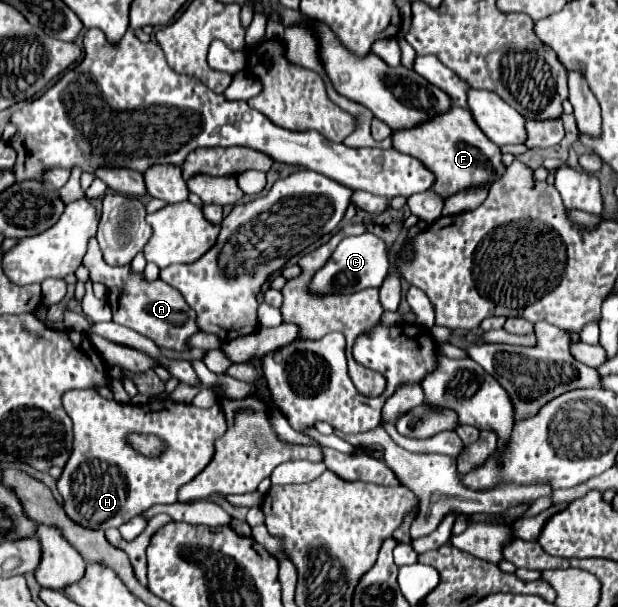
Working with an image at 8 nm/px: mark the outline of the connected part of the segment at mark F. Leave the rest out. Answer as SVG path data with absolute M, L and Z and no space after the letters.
M452 107L448 115L440 115L440 119L432 119L432 123L426 123L424 127L394 131L392 139L394 149L416 157L428 171L434 173L436 183L432 183L430 191L440 195L444 201L458 191L492 185L506 171L500 147L482 133L468 109Z

